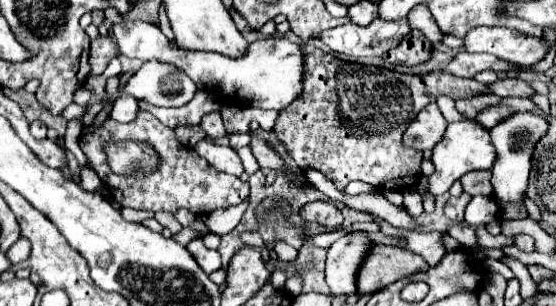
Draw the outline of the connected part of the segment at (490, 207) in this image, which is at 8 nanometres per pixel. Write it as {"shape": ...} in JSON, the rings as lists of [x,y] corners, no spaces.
{"shape":[[[477,196],[477,198],[471,198],[471,202],[467,204],[467,210],[465,210],[465,224],[469,226],[485,226],[493,220],[497,220],[499,216],[499,206],[495,204],[493,198],[489,196]]]}

